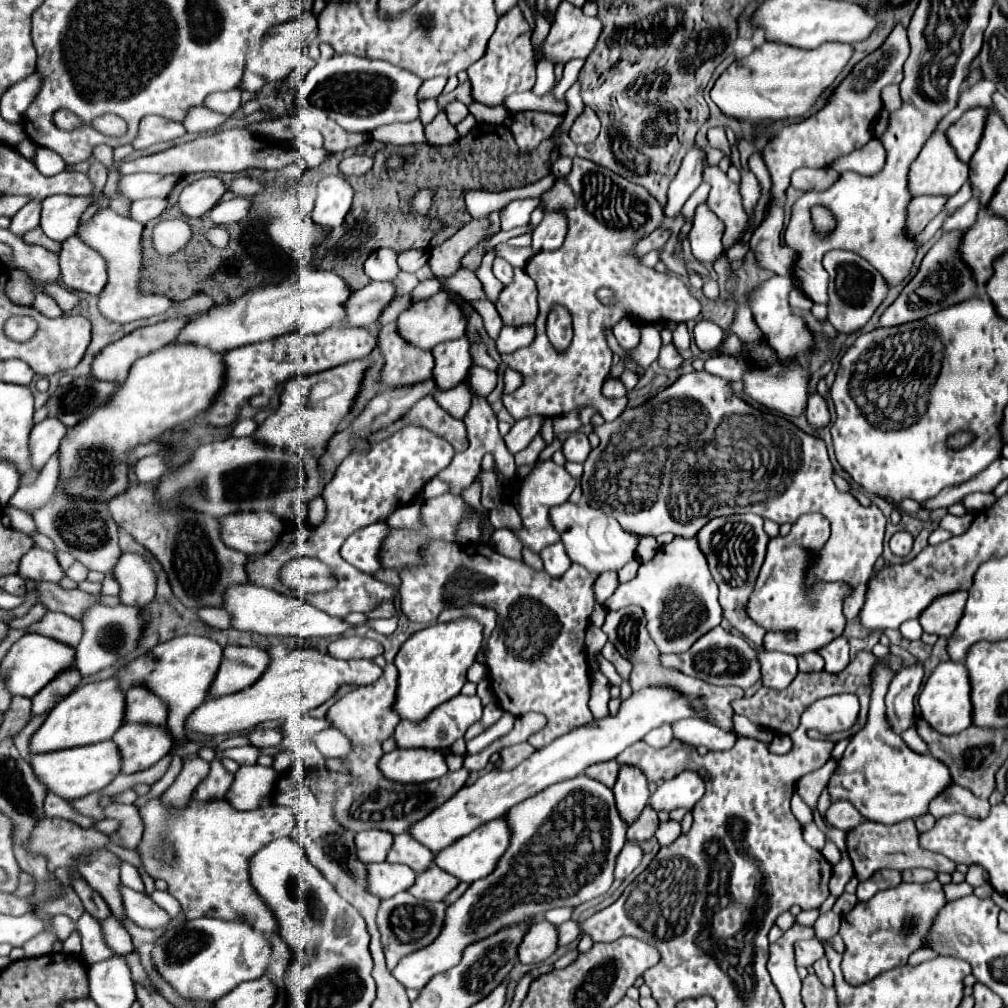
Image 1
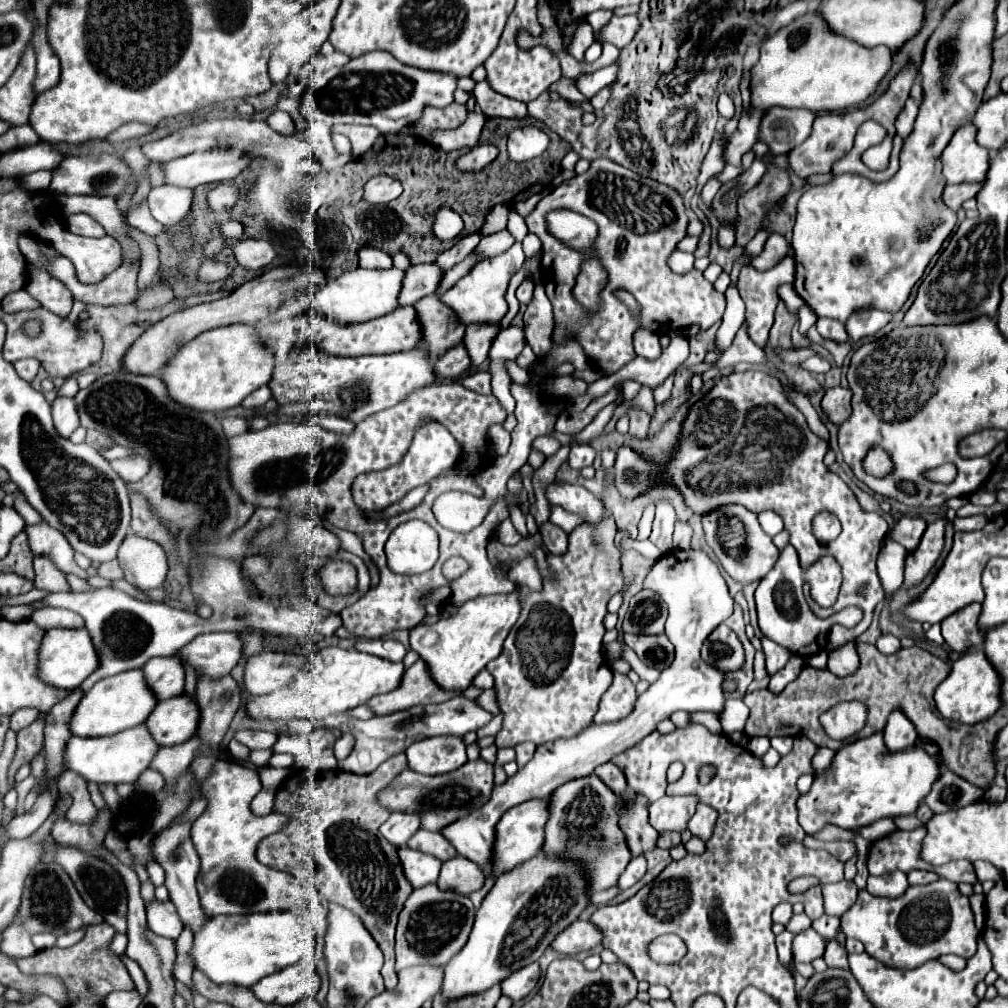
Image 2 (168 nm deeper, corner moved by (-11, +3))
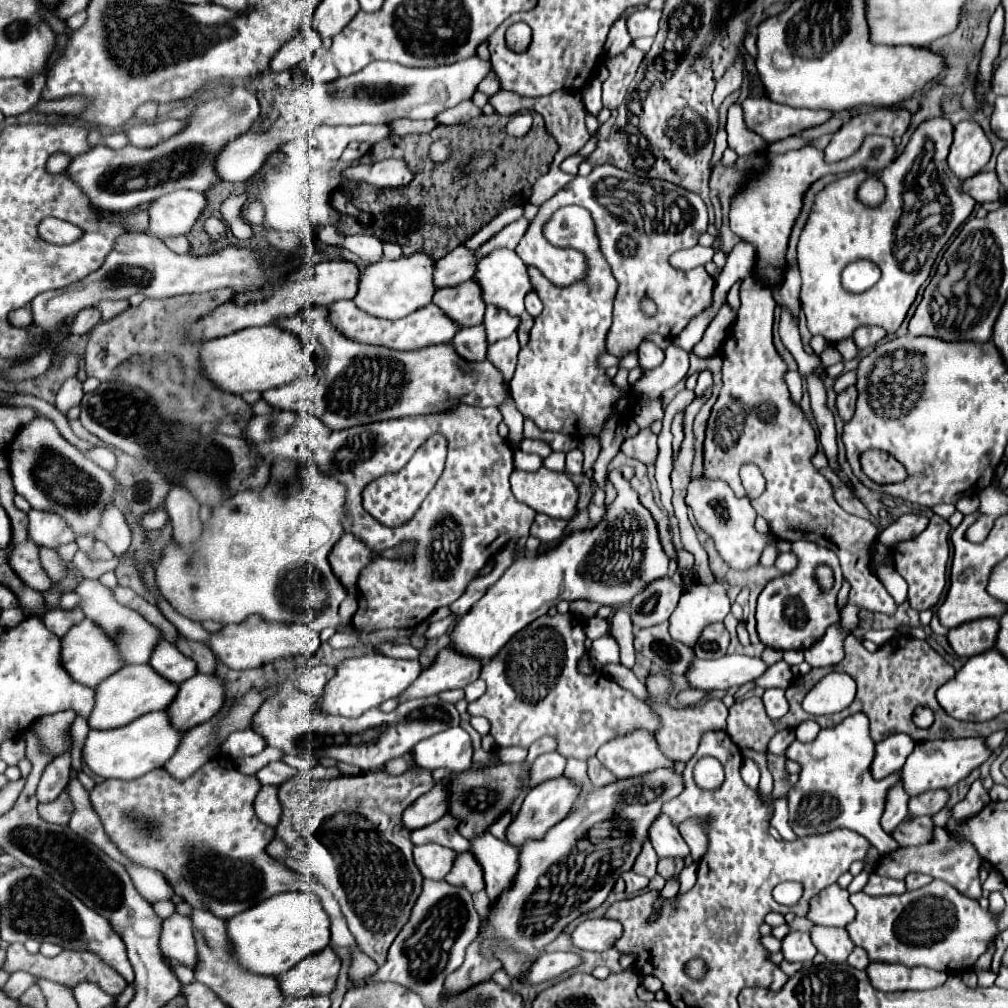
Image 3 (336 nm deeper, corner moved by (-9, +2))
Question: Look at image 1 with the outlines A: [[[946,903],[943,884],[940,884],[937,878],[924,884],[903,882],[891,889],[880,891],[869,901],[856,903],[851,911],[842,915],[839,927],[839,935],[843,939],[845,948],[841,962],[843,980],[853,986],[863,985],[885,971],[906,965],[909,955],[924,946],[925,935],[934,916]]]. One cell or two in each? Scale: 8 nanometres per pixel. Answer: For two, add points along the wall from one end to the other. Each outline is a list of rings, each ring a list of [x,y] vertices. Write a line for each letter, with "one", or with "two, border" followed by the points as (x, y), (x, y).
A: one

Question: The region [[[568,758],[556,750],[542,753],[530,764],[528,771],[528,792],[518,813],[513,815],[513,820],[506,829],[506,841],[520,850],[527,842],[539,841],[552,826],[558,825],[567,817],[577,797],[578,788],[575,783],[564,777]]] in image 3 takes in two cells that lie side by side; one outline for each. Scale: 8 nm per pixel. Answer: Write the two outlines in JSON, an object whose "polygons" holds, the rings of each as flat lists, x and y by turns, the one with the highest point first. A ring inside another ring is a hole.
{"polygons":[[[556,750,542,753,530,764,528,771,528,788,535,788,543,784,544,781,557,779,564,776,568,758,558,753]],[[564,776,544,781,543,784,530,788,522,805,518,808,518,813,513,815,514,818,506,829,506,841,520,850,527,842,542,840,552,826,558,825,564,817,568,816,577,794,578,788,575,783,567,780]]]}

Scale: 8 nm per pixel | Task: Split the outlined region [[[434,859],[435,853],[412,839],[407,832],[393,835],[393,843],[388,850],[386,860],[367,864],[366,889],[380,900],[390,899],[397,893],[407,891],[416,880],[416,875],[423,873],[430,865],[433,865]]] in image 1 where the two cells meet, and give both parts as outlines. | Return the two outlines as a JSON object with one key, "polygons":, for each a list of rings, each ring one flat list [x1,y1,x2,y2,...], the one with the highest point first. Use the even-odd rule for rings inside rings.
{"polygons":[[[407,832,393,835,393,843,386,855,386,862,407,865,417,874,433,865,435,853,412,839]],[[385,860,367,864,366,889,380,900,390,899,407,891,416,880,417,873,407,865,388,863]]]}

